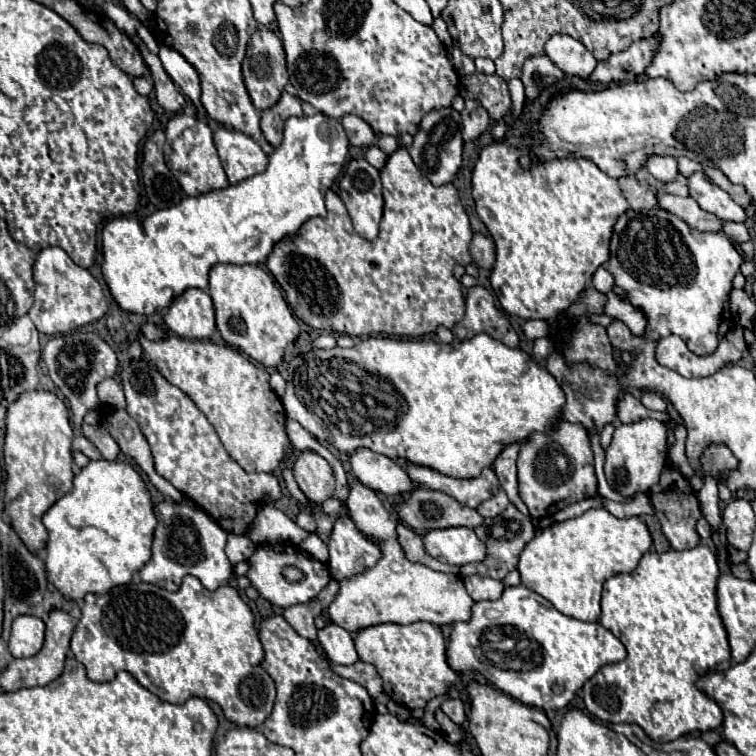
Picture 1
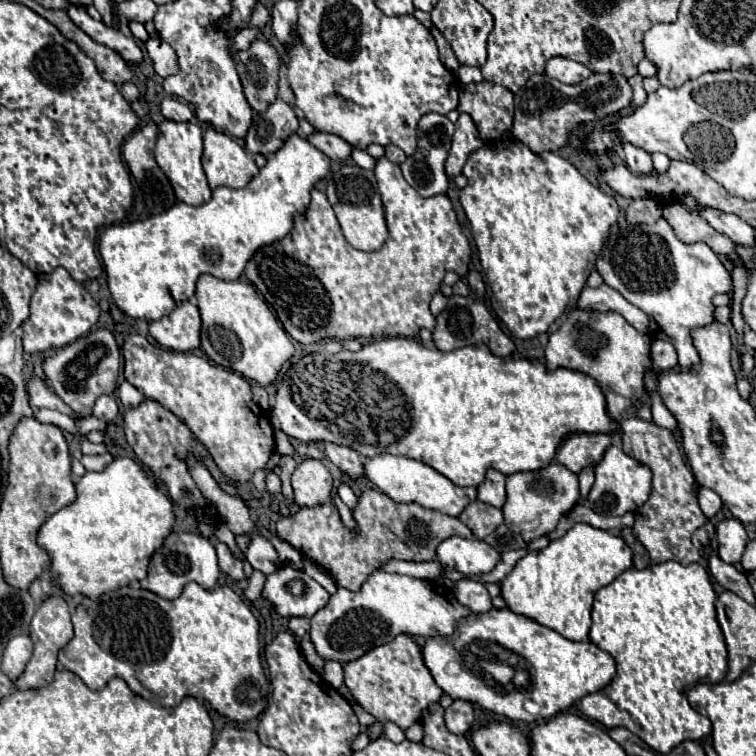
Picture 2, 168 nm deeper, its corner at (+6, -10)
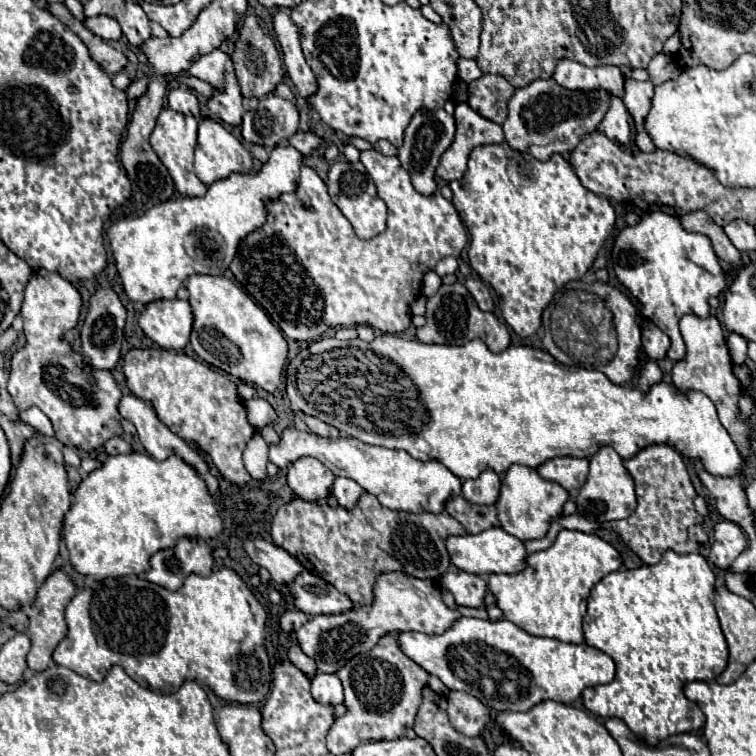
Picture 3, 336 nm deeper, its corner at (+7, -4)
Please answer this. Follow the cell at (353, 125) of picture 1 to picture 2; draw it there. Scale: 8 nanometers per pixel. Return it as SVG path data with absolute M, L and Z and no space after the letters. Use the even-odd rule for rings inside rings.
M315 131L313 135L309 135L309 141L333 161L345 161L351 157L351 151L353 151L353 147L349 143L345 143L345 139L341 139L339 135L333 135L333 133Z

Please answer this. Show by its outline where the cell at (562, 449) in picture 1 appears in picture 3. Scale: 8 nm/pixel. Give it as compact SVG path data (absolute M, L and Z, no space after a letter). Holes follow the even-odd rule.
M512 465L502 477L502 489L496 501L496 509L504 531L518 537L520 541L530 541L530 539L542 539L546 535L550 523L560 517L566 501L568 491L558 483L544 481L536 469L524 465Z

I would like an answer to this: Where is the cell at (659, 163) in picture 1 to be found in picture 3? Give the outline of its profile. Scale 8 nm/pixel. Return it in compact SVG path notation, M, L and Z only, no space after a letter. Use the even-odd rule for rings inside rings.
M608 93L608 97L610 97L610 107L602 119L602 131L606 133L608 139L620 143L622 147L630 147L632 133L628 123L628 111L620 97L616 97L614 93Z

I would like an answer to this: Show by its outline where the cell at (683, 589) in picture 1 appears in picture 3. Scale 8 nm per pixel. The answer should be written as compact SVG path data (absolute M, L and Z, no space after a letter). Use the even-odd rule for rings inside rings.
M666 551L656 565L642 565L638 569L620 569L620 571L614 571L614 573L608 573L606 577L602 577L600 583L596 583L592 587L592 591L590 591L590 595L588 595L588 613L586 613L586 619L584 619L584 639L586 639L586 643L590 647L600 649L602 653L610 655L614 659L614 663L616 663L616 677L614 677L612 683L588 687L582 693L584 707L592 715L602 717L602 719L608 719L608 717L622 719L628 725L628 729L638 739L642 739L646 745L658 745L660 741L664 741L670 735L676 735L676 733L698 733L702 729L704 713L698 709L696 703L686 699L684 685L690 683L690 681L714 681L724 671L724 667L728 663L728 645L726 645L726 639L722 635L722 629L720 629L720 623L718 623L718 617L716 617L716 609L714 609L714 573L712 573L708 561L700 553L678 555L674 551Z

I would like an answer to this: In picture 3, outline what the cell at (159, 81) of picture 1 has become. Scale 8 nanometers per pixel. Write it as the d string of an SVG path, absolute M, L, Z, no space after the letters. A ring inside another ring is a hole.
M170 89L168 91L168 105L174 109L174 111L180 111L184 115L194 115L194 117L200 117L200 105L198 105L198 99L192 91L188 89Z

